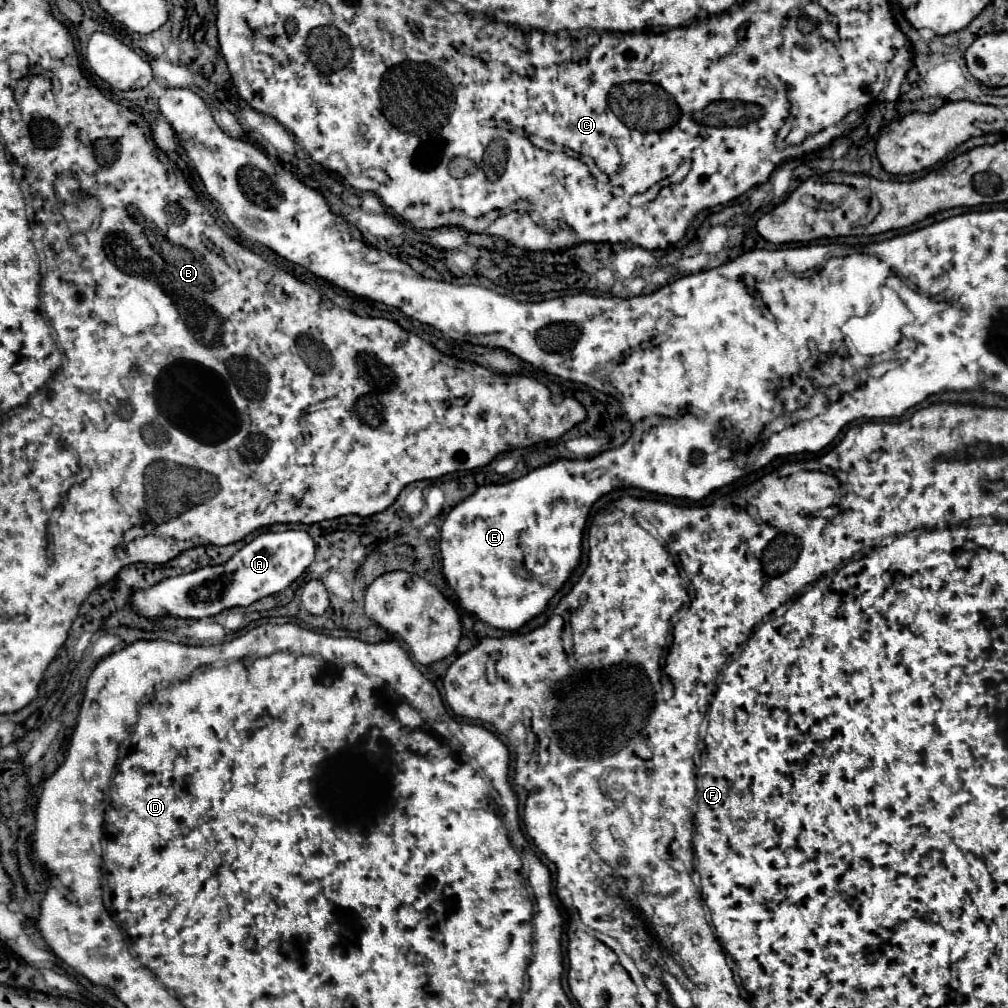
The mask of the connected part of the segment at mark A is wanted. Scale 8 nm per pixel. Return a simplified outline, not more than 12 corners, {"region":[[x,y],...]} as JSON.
{"region":[[302,529],[264,531],[216,567],[132,593],[148,619],[204,619],[286,589],[314,561]]}

